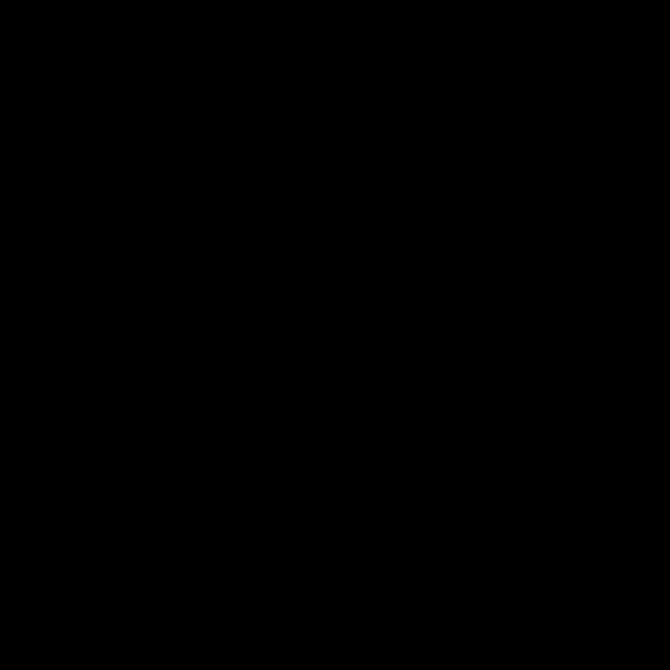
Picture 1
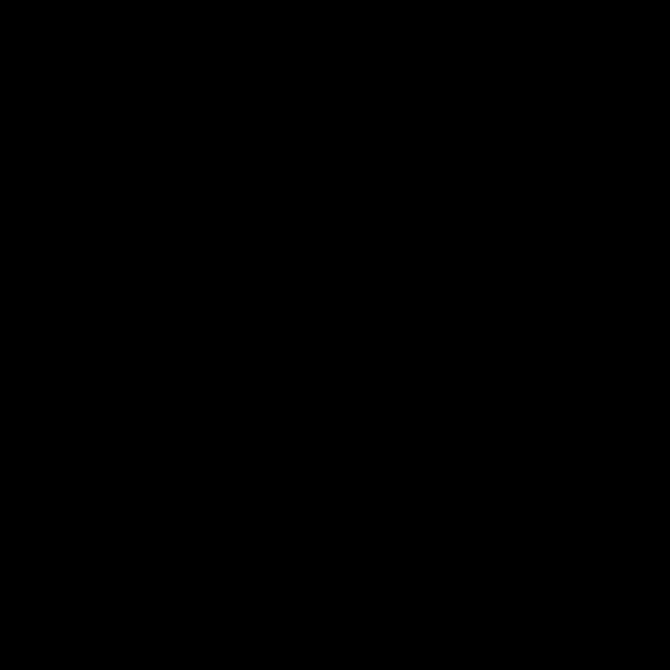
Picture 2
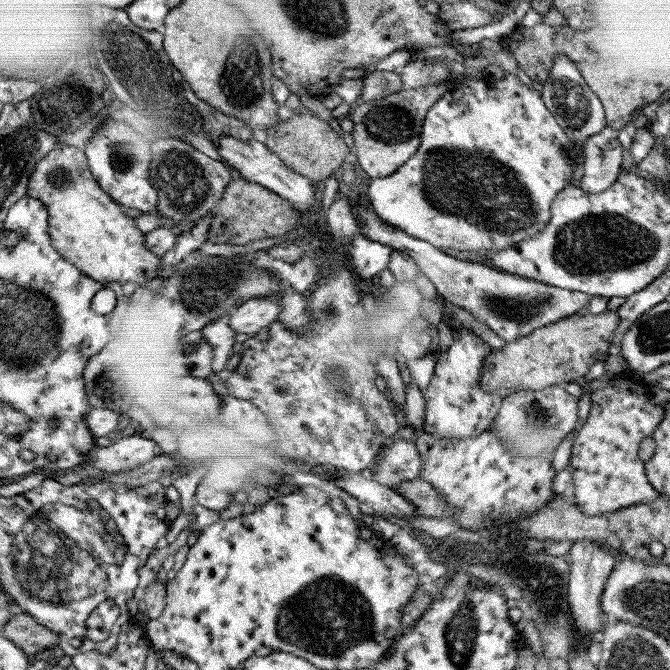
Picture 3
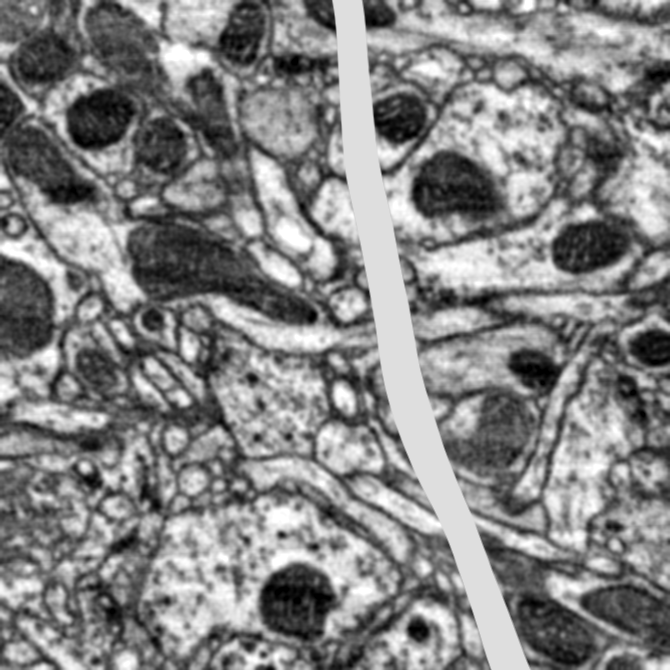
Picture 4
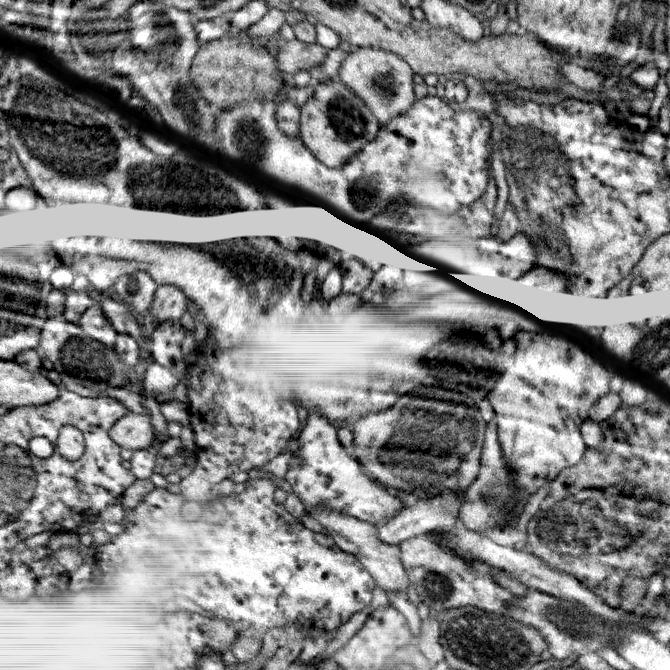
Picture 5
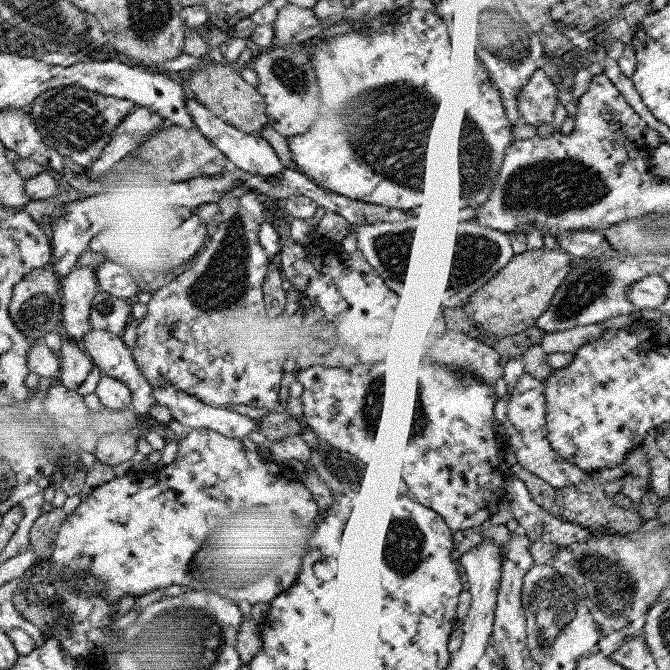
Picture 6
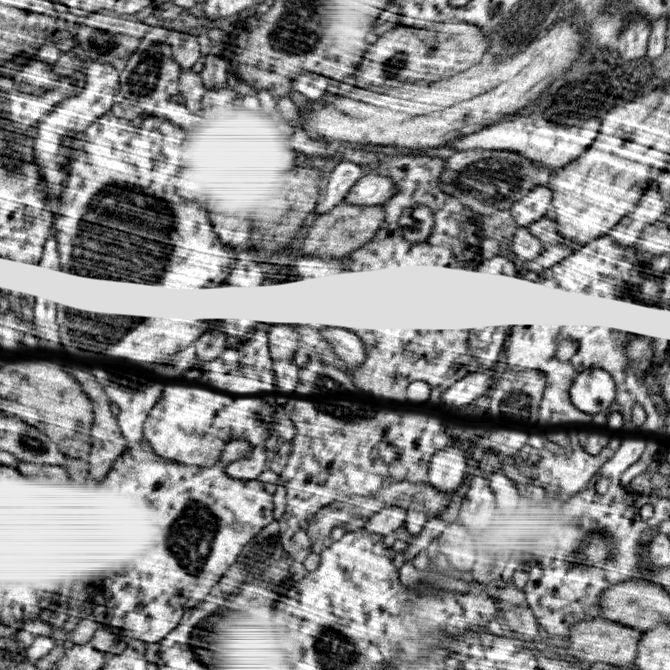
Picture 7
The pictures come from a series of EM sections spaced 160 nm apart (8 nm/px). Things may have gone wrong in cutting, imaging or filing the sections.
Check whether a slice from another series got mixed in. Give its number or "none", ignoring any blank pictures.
none

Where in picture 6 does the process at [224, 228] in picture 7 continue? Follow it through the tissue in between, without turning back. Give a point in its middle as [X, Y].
[291, 94]

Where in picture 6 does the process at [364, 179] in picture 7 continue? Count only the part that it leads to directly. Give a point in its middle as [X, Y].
[141, 122]

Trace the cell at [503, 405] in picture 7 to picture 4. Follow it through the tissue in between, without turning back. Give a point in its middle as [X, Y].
[83, 359]

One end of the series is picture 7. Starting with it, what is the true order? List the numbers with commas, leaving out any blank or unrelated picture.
7, 6, 3, 4, 5

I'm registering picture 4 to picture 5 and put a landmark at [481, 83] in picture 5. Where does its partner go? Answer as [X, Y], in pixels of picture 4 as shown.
[528, 67]

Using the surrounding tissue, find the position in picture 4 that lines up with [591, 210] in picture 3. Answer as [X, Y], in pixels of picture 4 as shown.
[602, 205]

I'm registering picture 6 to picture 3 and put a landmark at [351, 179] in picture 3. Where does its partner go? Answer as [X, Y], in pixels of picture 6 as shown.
[248, 128]

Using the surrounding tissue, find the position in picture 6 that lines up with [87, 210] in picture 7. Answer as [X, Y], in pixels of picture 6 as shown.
[475, 94]

